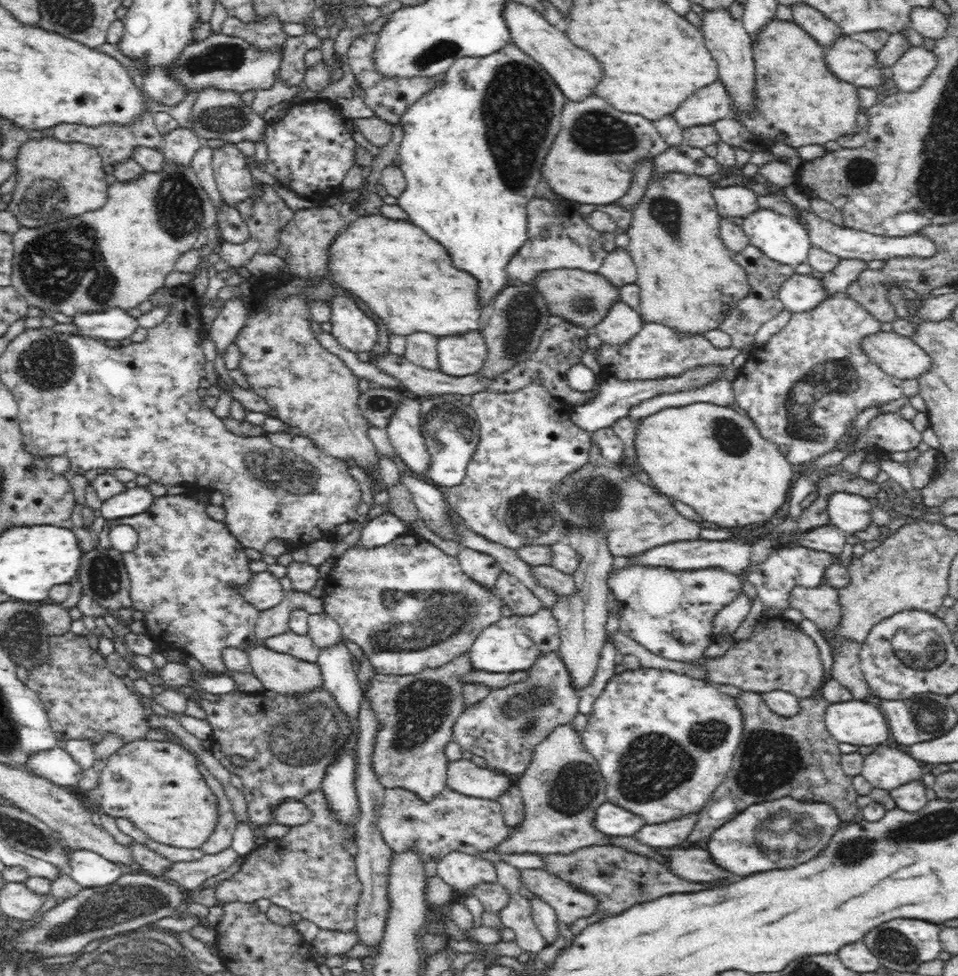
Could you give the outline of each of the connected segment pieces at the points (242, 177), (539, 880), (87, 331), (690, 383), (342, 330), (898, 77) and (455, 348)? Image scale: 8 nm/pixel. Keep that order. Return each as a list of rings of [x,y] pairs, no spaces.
[[[226,142],[212,149],[212,168],[222,201],[228,206],[250,198],[254,183],[247,166],[248,158],[236,148],[236,143]]]
[[[520,869],[516,870],[516,875],[523,892],[549,904],[556,911],[560,922],[568,928],[576,920],[596,914],[597,900],[593,896],[577,892],[544,869]]]
[[[124,309],[76,313],[70,324],[76,328],[77,336],[98,341],[121,341],[139,327],[138,321]]]
[[[704,366],[704,368],[696,368],[690,372],[684,372],[682,376],[676,378],[662,378],[662,380],[632,380],[630,382],[616,380],[611,377],[604,377],[600,383],[600,394],[590,402],[590,404],[583,403],[582,405],[575,405],[570,407],[569,420],[574,428],[584,430],[589,433],[608,428],[616,420],[627,416],[627,412],[633,404],[660,396],[661,394],[672,394],[672,392],[684,392],[683,390],[706,386],[712,382],[716,382],[718,374],[721,373],[722,366]]]
[[[336,295],[330,303],[331,317],[327,328],[334,338],[348,350],[352,352],[371,352],[374,347],[378,334],[376,322],[364,311],[364,307],[356,300],[348,297]]]
[[[910,46],[891,66],[891,78],[900,91],[910,92],[918,88],[934,66],[935,58],[931,50]]]
[[[481,332],[439,337],[437,368],[450,376],[472,375],[482,366],[486,353],[486,343]]]

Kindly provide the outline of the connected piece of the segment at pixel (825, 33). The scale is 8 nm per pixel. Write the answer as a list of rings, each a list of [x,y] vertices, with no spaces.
[[[793,2],[789,7],[792,10],[793,21],[820,46],[827,47],[841,34],[838,25],[828,20],[816,8],[804,2]]]

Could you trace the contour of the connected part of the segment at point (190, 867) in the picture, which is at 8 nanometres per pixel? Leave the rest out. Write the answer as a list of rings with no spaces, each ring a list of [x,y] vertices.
[[[232,847],[216,854],[206,853],[200,860],[175,861],[163,872],[165,879],[171,879],[186,889],[198,890],[203,883],[230,868],[239,860],[239,854]]]

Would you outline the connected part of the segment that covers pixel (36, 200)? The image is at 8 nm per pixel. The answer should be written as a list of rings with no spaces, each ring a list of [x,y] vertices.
[[[54,137],[26,140],[18,148],[18,156],[12,162],[15,174],[10,187],[10,197],[7,199],[8,210],[22,227],[40,228],[59,219],[98,210],[108,198],[105,175],[109,169],[104,166],[98,152],[82,142],[62,142]]]

